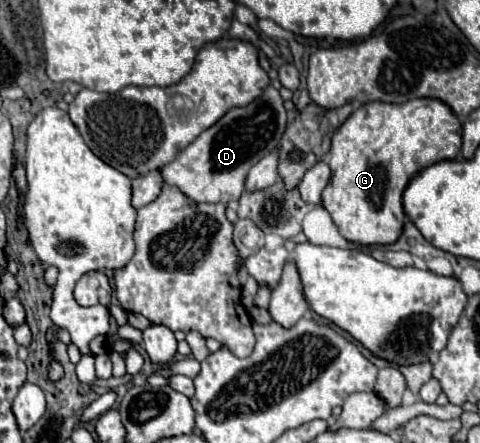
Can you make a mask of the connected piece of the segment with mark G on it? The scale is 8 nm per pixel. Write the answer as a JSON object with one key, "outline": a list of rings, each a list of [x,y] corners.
{"outline":[[[418,97],[404,103],[382,103],[372,101],[358,107],[334,133],[330,147],[330,169],[332,179],[322,191],[322,203],[332,215],[340,235],[348,241],[362,245],[386,245],[394,243],[404,225],[404,209],[402,209],[402,191],[408,181],[420,169],[434,165],[442,159],[456,159],[462,147],[462,123],[454,115],[454,111],[440,99]]]}

